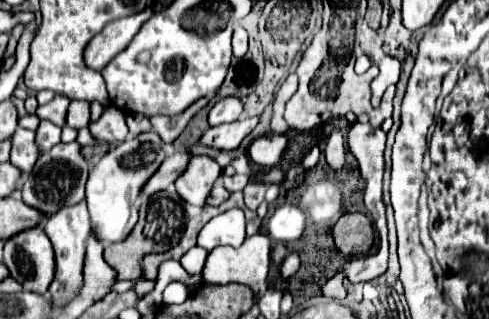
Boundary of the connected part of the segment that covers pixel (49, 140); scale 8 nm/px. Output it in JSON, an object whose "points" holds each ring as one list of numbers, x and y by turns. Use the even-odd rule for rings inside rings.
{"points":[[42,120,38,130,36,130,36,146,38,150,44,154,48,152,52,146,56,146,60,142,60,126,48,122,48,120]]}

